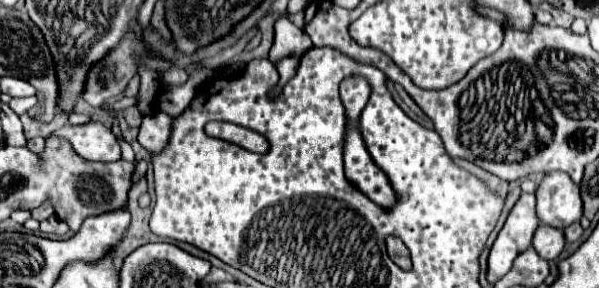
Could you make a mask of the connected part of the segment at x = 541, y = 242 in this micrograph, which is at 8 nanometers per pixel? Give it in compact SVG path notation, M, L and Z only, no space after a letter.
M539 226L535 230L535 236L533 236L533 248L537 250L537 254L545 260L553 260L561 254L565 246L565 236L563 236L563 230L557 230L557 228L551 228L551 226Z

